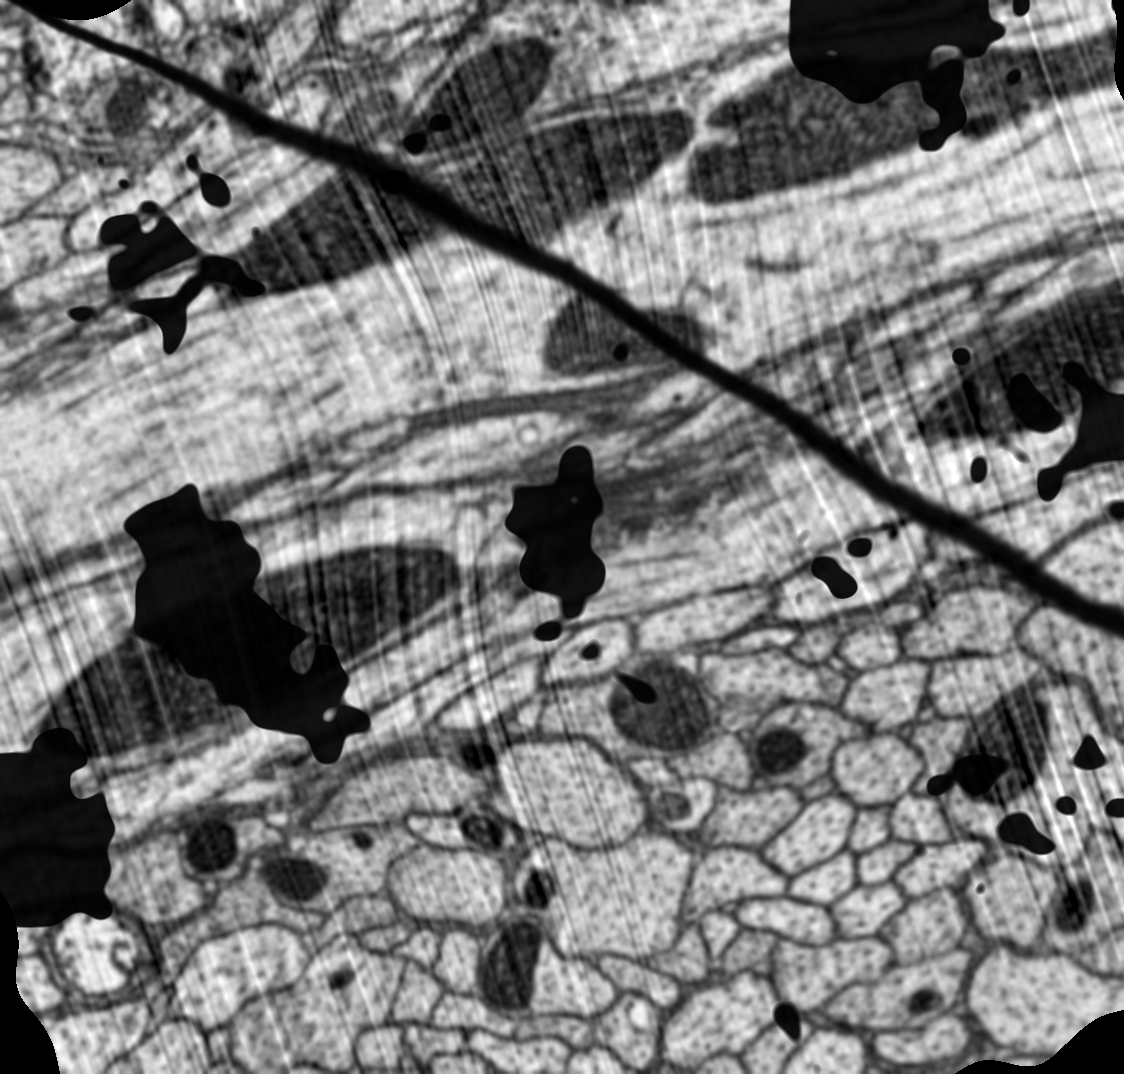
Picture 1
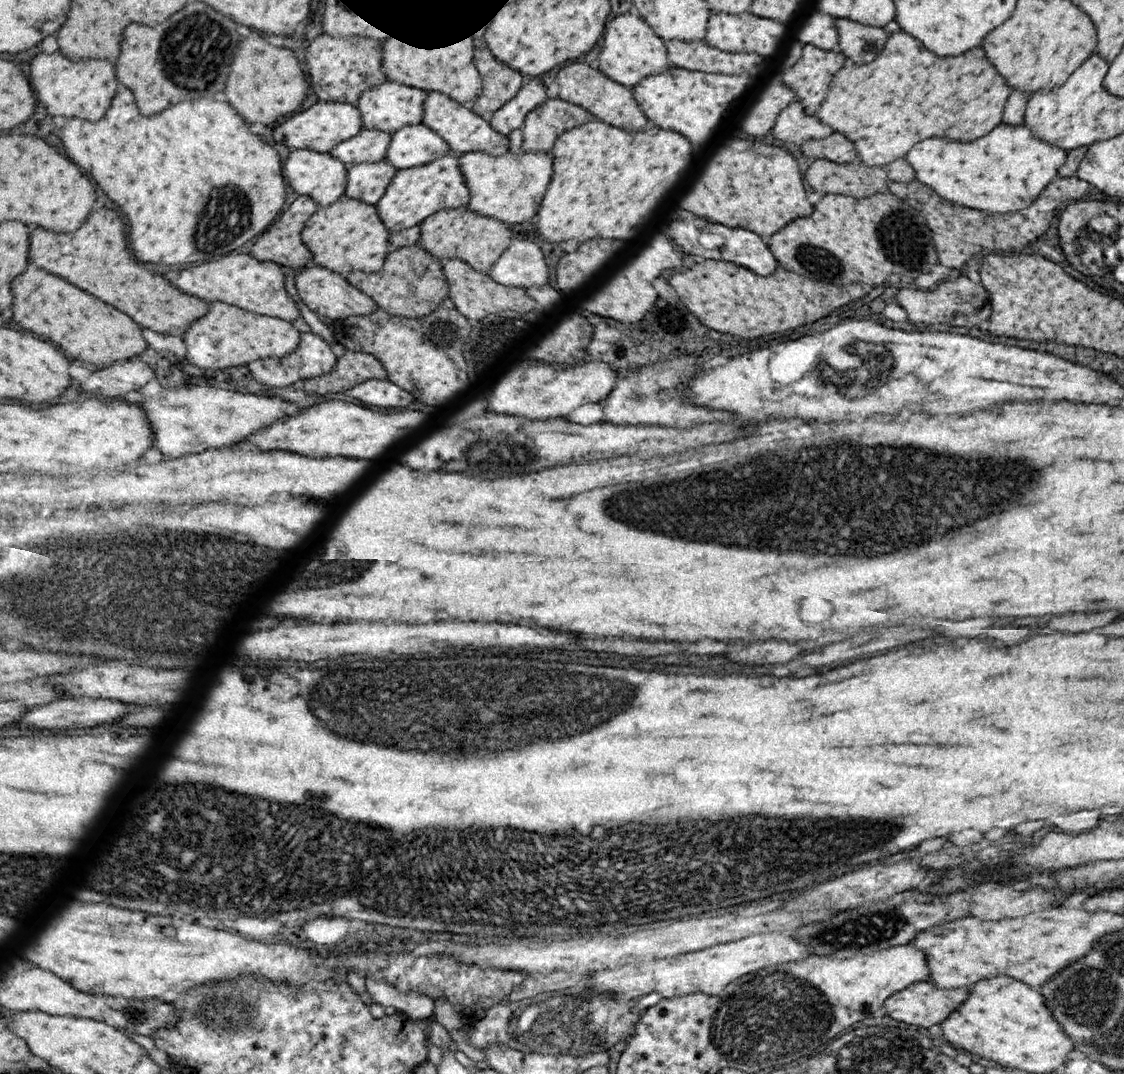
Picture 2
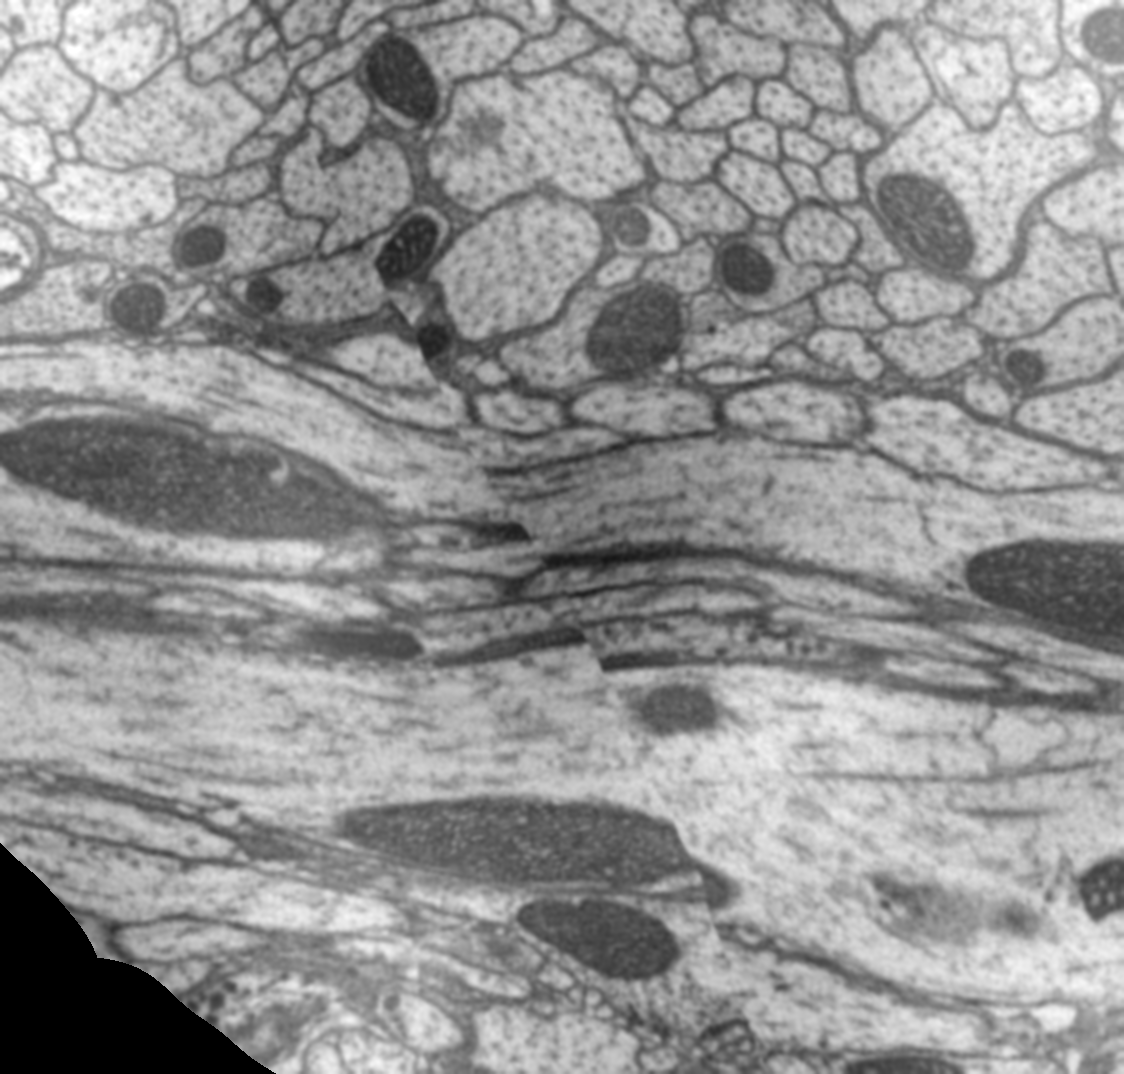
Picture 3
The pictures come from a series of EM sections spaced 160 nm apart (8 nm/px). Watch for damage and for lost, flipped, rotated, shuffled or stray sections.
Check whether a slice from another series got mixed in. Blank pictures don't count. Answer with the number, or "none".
none

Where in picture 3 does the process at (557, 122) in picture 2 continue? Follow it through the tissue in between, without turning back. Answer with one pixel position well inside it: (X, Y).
(613, 65)

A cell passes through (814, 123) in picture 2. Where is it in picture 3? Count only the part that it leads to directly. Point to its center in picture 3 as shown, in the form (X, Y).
(290, 118)

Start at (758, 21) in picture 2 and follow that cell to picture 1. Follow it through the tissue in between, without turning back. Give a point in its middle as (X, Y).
(551, 1054)

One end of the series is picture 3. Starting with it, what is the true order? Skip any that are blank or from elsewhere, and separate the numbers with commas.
3, 1, 2

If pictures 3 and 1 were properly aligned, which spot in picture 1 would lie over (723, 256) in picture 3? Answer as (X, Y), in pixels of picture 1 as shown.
(772, 762)

